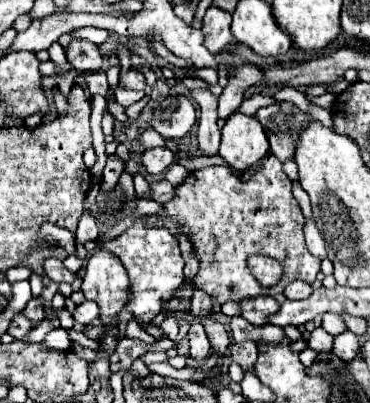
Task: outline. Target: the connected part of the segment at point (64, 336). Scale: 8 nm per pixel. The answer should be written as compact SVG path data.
M59 328L59 330L53 330L45 336L45 344L51 348L51 350L69 350L71 348L71 338L69 338L69 332Z

